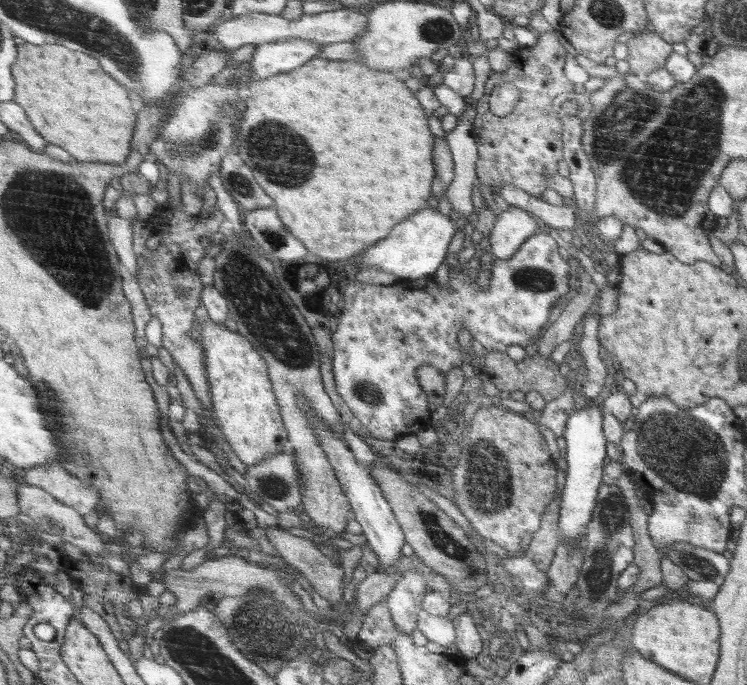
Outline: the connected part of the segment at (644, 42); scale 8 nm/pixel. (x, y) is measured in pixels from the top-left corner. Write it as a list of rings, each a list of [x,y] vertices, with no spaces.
[[[645,30],[635,34],[625,44],[629,72],[637,76],[646,76],[662,68],[673,53],[673,46],[654,31]]]

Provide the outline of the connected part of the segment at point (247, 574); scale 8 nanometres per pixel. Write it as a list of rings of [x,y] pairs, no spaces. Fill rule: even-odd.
[[[240,556],[215,557],[190,570],[179,568],[168,572],[162,567],[155,568],[152,571],[152,578],[164,582],[165,590],[169,590],[176,597],[179,612],[192,611],[202,601],[205,601],[204,596],[208,594],[221,592],[226,597],[238,597],[248,594],[255,588],[263,588],[271,596],[276,596],[277,600],[281,600],[281,603],[285,604],[285,607],[292,612],[299,614],[300,610],[303,610],[302,601],[298,595],[282,583],[282,579],[275,571],[268,567],[260,567],[257,564],[250,563]]]

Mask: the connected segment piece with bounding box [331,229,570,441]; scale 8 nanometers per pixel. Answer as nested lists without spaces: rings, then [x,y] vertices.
[[[542,229],[537,234],[531,235],[530,239],[527,239],[523,244],[522,248],[513,256],[512,259],[508,260],[494,260],[492,265],[489,266],[490,273],[490,284],[488,288],[482,290],[481,287],[477,285],[474,280],[470,277],[470,274],[466,270],[462,270],[462,267],[454,267],[449,265],[449,274],[448,274],[448,288],[440,287],[433,275],[426,275],[420,279],[401,279],[392,285],[375,285],[367,284],[361,282],[348,282],[344,291],[344,308],[337,316],[337,329],[332,334],[331,339],[333,342],[333,374],[336,383],[336,390],[338,394],[346,402],[347,406],[352,411],[352,414],[360,420],[363,426],[367,429],[367,432],[372,434],[374,437],[380,440],[390,440],[394,441],[402,435],[417,434],[421,430],[427,429],[431,425],[430,416],[428,416],[429,402],[426,400],[425,392],[422,390],[421,386],[418,386],[417,379],[417,370],[421,366],[433,366],[441,372],[450,372],[453,368],[461,368],[462,354],[460,353],[460,346],[457,341],[458,332],[465,328],[473,336],[473,342],[480,343],[485,352],[488,351],[500,351],[506,352],[508,346],[522,346],[526,348],[528,344],[534,340],[538,341],[538,333],[544,328],[548,318],[550,318],[550,310],[556,306],[558,298],[568,294],[570,286],[568,286],[568,264],[560,258],[558,254],[558,244],[550,238],[548,231]]]

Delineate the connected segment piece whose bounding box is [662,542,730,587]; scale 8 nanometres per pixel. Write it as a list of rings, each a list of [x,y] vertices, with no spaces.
[[[674,542],[665,546],[662,554],[670,559],[690,581],[712,581],[723,585],[730,563],[722,553],[694,546],[687,542]]]

